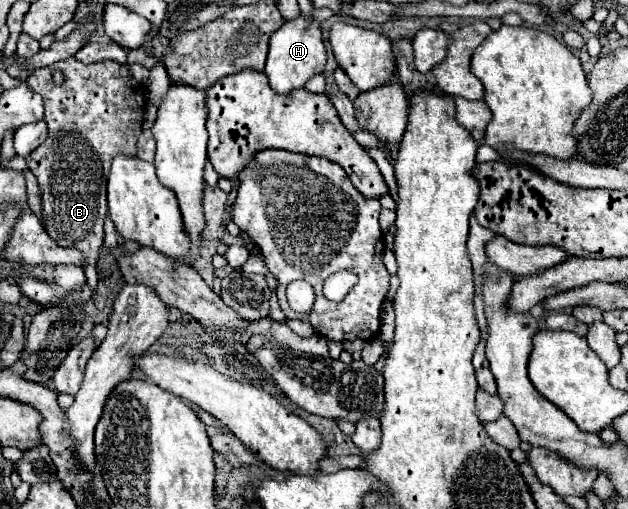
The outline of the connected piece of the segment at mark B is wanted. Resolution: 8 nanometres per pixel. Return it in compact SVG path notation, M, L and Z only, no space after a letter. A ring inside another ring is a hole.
M76 58L62 60L52 64L52 68L38 68L28 76L28 86L34 88L46 102L44 102L44 120L48 124L48 138L46 142L36 148L32 154L26 156L32 174L38 178L40 192L42 192L42 210L46 218L46 232L58 246L64 248L78 248L86 256L86 280L90 288L98 286L98 248L104 242L104 218L108 214L106 206L106 180L112 156L124 152L128 156L136 154L136 140L142 134L142 118L146 110L144 100L144 86L138 84L126 64L116 64L110 60L96 62L96 64L82 64ZM60 70L64 74L64 82L56 84L52 74Z

